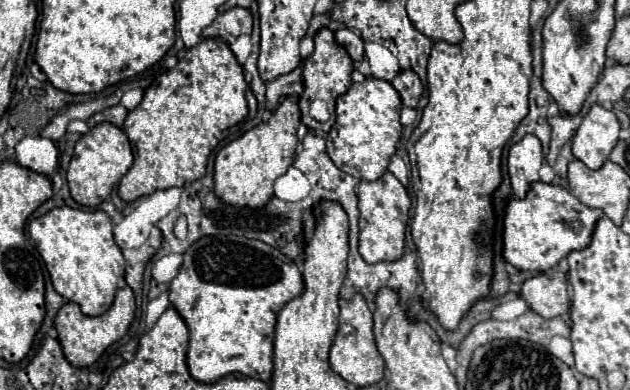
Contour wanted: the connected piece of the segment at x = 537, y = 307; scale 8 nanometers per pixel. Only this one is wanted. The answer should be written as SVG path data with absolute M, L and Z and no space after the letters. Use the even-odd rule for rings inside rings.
M539 273L521 285L519 295L535 313L545 319L565 315L569 311L569 289L565 273Z

